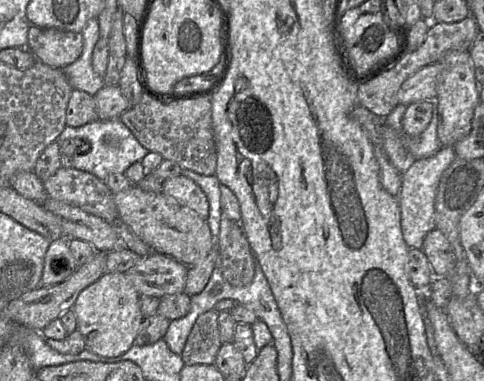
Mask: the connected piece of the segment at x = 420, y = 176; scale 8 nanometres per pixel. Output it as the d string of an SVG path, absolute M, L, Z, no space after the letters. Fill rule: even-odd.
M442 147L434 155L416 160L402 174L402 186L398 195L403 239L409 248L420 249L427 233L436 228L434 202L443 172L456 158L453 147Z

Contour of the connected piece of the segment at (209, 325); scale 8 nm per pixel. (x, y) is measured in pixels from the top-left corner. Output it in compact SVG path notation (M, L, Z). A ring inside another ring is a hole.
M209 310L196 320L180 355L185 365L211 365L222 345L218 326L219 313Z

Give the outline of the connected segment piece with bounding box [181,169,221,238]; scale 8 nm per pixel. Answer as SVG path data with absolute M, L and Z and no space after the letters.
M183 169L181 175L192 179L206 194L209 201L209 216L207 218L207 223L212 235L216 238L219 234L221 223L220 181L215 174L206 176L188 169Z

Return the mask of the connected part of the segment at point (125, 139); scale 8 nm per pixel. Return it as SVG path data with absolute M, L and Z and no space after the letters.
M119 117L107 120L95 120L79 127L66 125L58 137L59 141L78 138L87 142L90 146L88 152L75 153L72 156L73 167L95 175L102 181L106 181L112 173L124 173L135 162L141 162L149 153L136 139L131 130L119 119Z

